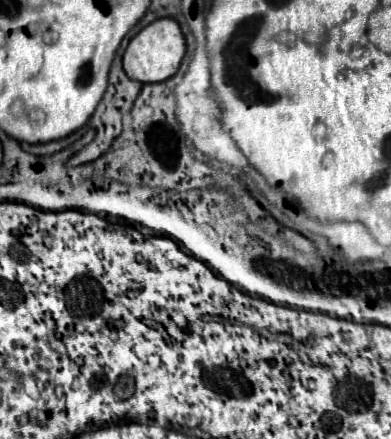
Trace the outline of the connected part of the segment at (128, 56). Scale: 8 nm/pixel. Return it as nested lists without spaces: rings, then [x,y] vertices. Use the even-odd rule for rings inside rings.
[[[156,19],[130,39],[124,53],[124,71],[134,81],[160,83],[164,79],[170,79],[178,71],[184,53],[186,53],[186,43],[180,25],[174,19]]]

